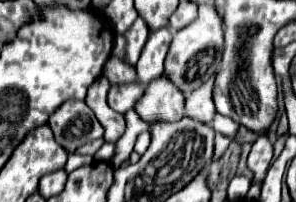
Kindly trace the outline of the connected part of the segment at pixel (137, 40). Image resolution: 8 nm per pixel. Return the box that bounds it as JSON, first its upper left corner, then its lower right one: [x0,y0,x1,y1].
[125,17,149,61]

